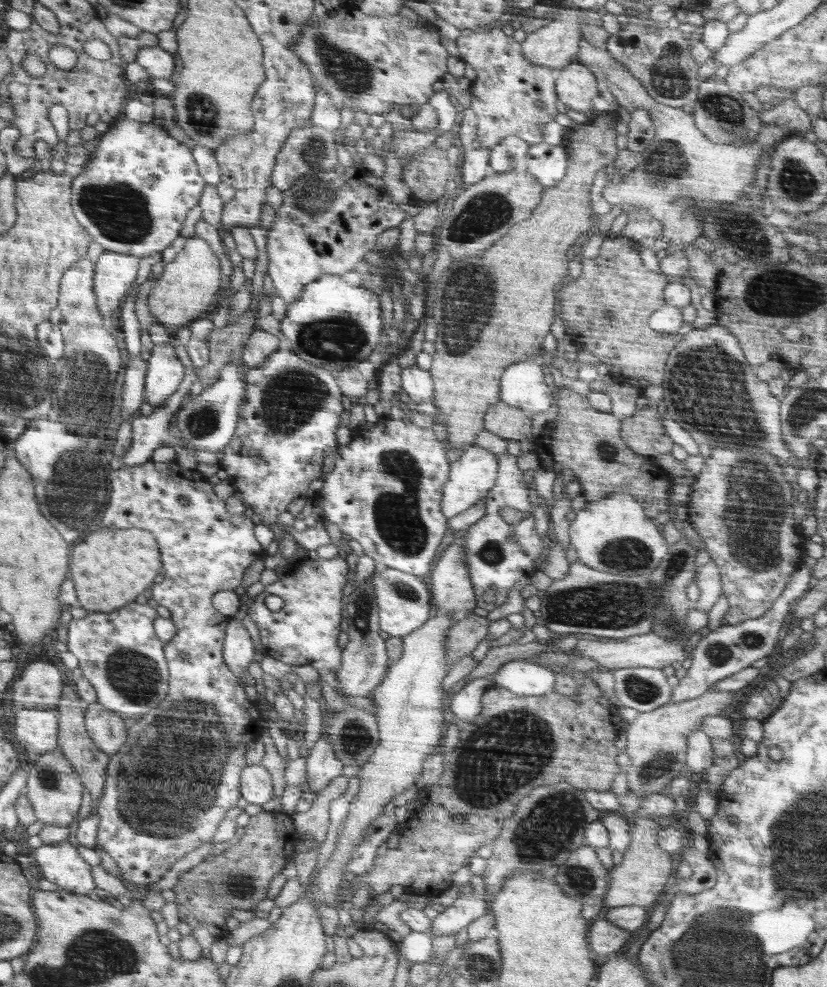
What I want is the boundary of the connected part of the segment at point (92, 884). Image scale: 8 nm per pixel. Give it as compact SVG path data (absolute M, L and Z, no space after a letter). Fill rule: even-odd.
M68 841L56 845L44 844L44 846L35 851L34 861L42 869L44 878L62 887L64 891L87 897L92 891L99 888L94 877L92 864L88 864L80 856L78 848Z

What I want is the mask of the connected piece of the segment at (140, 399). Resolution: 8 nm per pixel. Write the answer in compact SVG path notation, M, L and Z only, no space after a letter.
M131 354L125 374L122 415L126 421L132 421L147 397L147 376L149 362L139 354Z

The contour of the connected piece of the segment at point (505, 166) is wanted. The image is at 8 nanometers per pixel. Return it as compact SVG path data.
M510 136L493 146L489 152L489 166L495 173L510 172L522 167L529 144L519 137Z

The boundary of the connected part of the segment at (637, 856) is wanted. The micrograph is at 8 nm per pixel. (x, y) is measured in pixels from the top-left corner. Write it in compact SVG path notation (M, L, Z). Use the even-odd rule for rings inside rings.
M635 818L631 828L630 846L623 852L622 862L610 870L609 887L605 894L605 907L644 906L656 904L658 896L664 892L666 882L672 874L670 853L658 844L658 833L662 830L653 818Z

